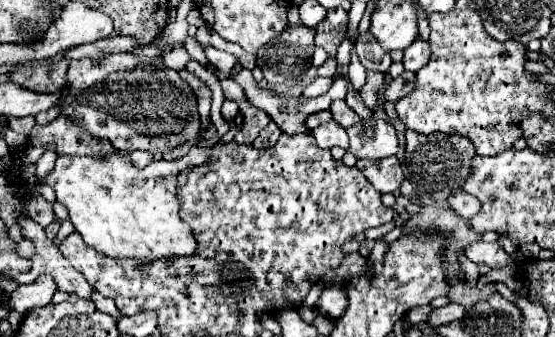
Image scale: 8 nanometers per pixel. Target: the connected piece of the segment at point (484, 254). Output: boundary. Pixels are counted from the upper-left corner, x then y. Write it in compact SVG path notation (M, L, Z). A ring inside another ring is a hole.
M478 241L466 249L466 257L474 263L484 263L490 269L502 269L512 263L510 255L500 247L500 243Z

